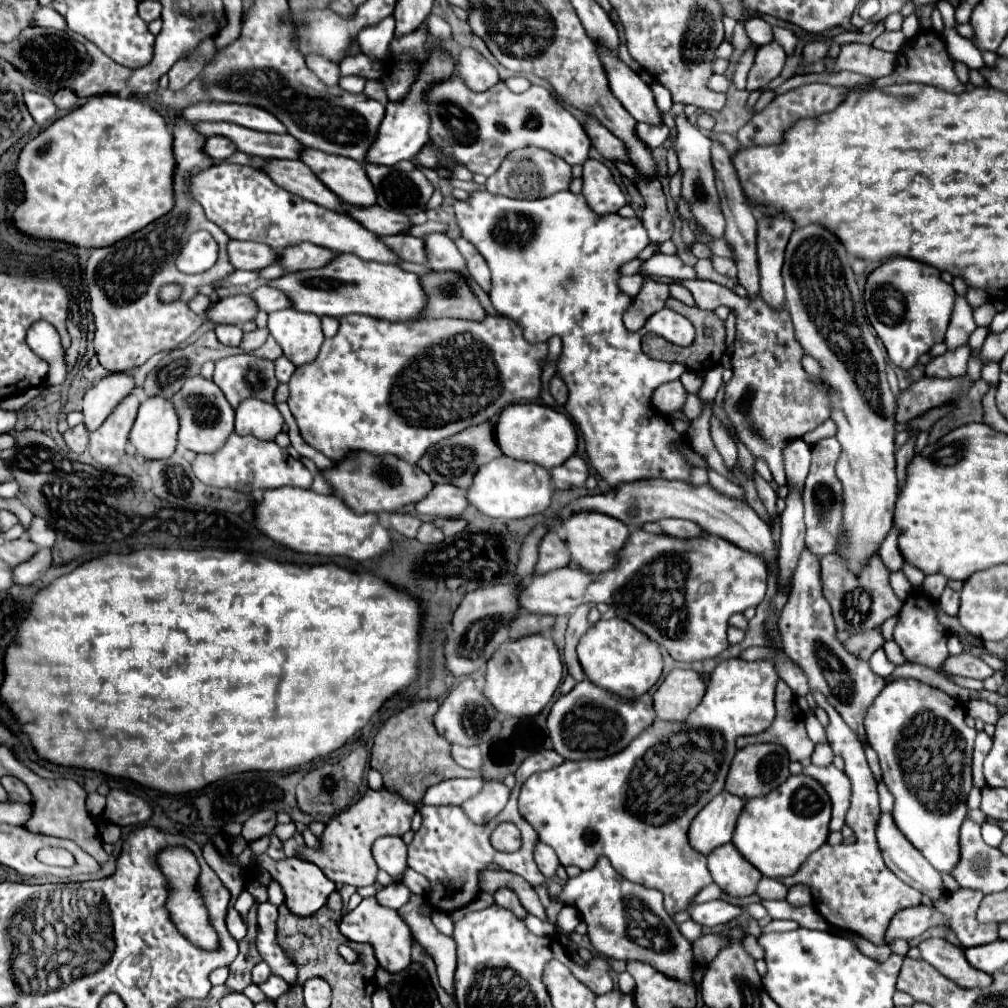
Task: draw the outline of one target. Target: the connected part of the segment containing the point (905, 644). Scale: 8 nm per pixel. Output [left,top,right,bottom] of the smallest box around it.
[894,592,948,668]

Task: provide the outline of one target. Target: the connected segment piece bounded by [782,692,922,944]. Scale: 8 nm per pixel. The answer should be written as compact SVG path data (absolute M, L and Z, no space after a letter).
M814 692L814 698L818 706L822 706L828 712L828 726L826 726L826 740L836 756L842 756L846 764L846 776L852 784L852 800L846 814L846 824L854 830L856 842L854 844L840 844L840 846L828 846L824 844L818 852L814 852L794 876L782 878L786 886L792 886L794 882L806 882L812 886L814 906L824 916L826 922L840 930L856 932L864 936L866 940L874 944L882 944L882 934L886 932L890 920L906 908L922 904L922 894L914 890L912 886L904 884L896 874L884 864L882 854L878 850L876 840L876 824L880 818L878 808L878 792L876 792L876 780L872 778L872 772L868 768L862 742L858 736L844 724L840 714L822 698L822 694Z

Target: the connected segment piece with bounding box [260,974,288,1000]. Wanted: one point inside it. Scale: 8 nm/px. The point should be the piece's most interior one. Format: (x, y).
(273, 987)

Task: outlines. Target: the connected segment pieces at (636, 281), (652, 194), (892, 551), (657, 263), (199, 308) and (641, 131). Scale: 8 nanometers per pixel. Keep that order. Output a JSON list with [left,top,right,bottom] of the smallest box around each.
[[618,275,643,297],[638,180,674,242],[878,526,904,570],[642,252,698,278],[190,294,210,316],[636,124,670,150]]

